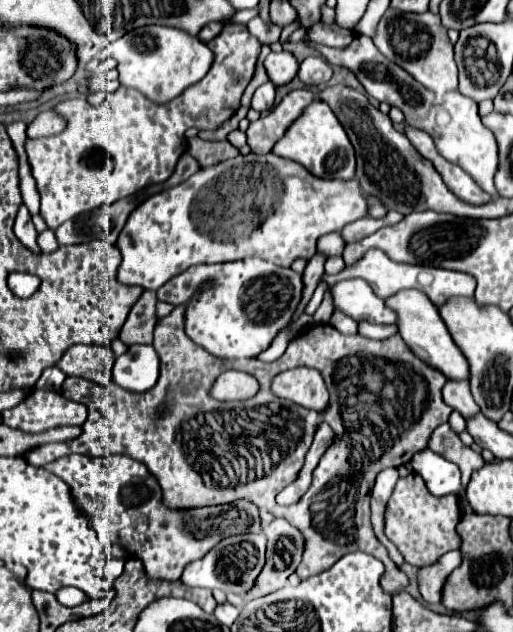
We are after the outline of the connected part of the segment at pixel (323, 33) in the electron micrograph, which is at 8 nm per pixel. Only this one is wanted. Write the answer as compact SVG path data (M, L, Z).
M315 23L309 29L309 39L321 45L329 45L329 47L345 47L351 41L351 31L337 27L337 25L325 25L325 23Z

